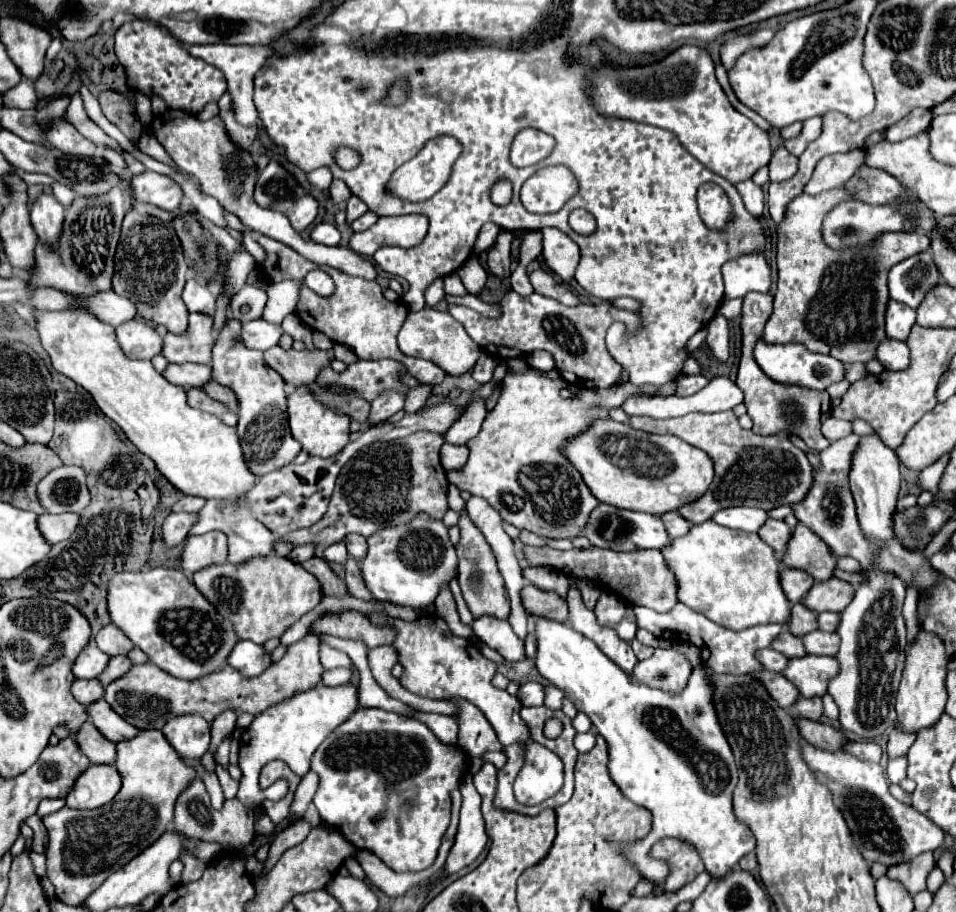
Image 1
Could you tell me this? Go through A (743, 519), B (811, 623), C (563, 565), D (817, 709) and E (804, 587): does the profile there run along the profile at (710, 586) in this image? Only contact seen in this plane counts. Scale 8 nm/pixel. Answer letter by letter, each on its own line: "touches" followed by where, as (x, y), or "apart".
A: touches (732, 528)
B: touches (790, 615)
C: touches (672, 574)
D: apart
E: touches (782, 587)

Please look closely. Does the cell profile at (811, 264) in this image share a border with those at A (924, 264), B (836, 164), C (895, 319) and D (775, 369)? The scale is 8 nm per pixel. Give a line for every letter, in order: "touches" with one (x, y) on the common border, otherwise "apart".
A: touches (898, 263)
B: touches (824, 190)
C: touches (884, 319)
D: touches (806, 348)

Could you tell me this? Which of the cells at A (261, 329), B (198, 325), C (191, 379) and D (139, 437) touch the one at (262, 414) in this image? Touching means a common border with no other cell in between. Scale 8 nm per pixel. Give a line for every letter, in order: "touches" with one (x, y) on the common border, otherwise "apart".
A: touches (244, 343)
B: touches (212, 348)
C: touches (211, 371)
D: touches (242, 454)

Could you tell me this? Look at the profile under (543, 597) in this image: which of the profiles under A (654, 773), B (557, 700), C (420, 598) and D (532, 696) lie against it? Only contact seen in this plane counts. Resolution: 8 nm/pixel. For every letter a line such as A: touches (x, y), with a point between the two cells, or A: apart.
A: touches (550, 619)
B: apart
C: apart
D: apart

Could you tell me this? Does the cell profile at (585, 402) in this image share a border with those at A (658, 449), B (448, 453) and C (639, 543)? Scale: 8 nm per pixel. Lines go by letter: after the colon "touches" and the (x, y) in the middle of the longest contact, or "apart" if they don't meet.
A: touches (575, 466)
B: touches (465, 462)
C: touches (588, 517)

